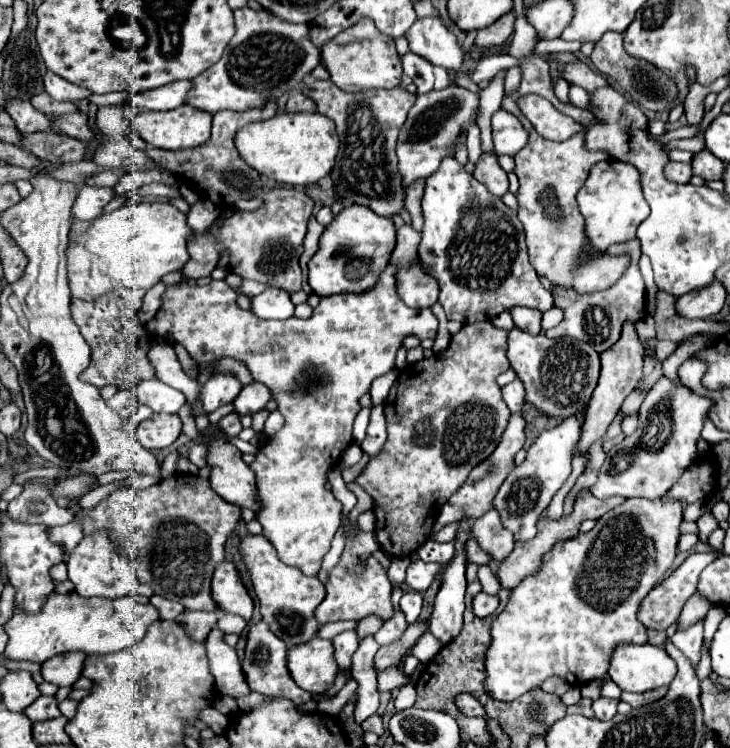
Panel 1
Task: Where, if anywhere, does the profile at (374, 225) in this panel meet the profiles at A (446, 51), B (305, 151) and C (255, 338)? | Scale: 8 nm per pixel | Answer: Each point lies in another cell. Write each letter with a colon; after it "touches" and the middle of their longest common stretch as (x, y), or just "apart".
A: apart
B: apart
C: touches (359, 292)

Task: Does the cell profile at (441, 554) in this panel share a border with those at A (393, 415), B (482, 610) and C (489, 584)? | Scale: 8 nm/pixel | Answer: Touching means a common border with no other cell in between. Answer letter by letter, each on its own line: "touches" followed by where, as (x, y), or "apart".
A: touches (420, 544)
B: apart
C: apart

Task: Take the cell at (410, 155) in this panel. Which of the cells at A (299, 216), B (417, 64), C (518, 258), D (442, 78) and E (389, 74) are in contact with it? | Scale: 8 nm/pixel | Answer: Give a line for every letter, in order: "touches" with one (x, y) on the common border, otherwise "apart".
A: apart
B: touches (426, 92)
C: touches (439, 165)
D: touches (442, 88)
E: apart

